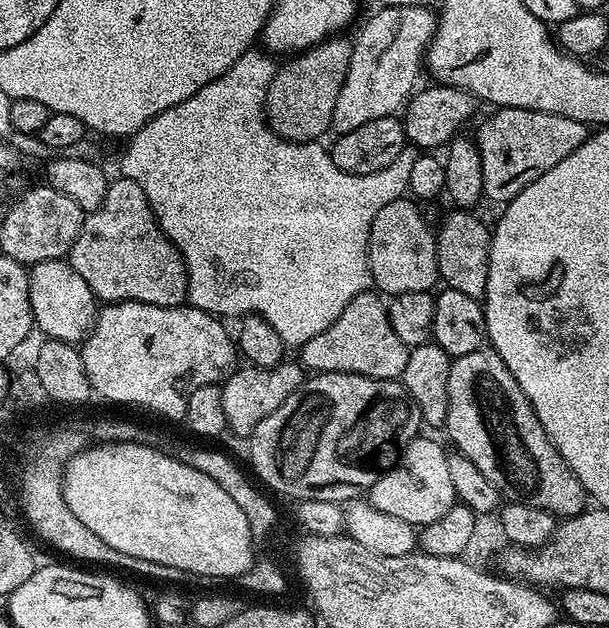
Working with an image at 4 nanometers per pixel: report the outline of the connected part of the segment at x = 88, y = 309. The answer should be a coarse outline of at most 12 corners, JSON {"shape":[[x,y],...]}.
{"shape":[[64,258],[31,263],[32,320],[83,343],[98,299]]}

